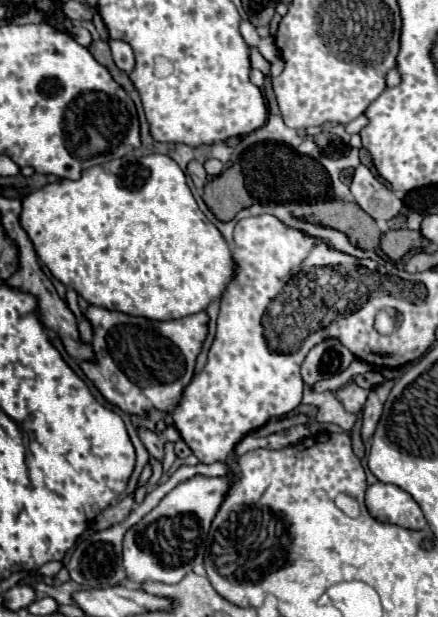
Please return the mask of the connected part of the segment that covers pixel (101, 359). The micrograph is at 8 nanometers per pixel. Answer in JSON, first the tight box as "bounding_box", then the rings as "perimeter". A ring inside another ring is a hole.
{"bounding_box":[80,305,208,415],"perimeter":[[[88,305],[84,317],[94,331],[94,361],[80,361],[80,369],[104,399],[128,415],[148,415],[152,409],[170,415],[180,405],[182,393],[194,375],[196,359],[208,337],[208,313],[198,311],[182,319],[150,321]]]}

